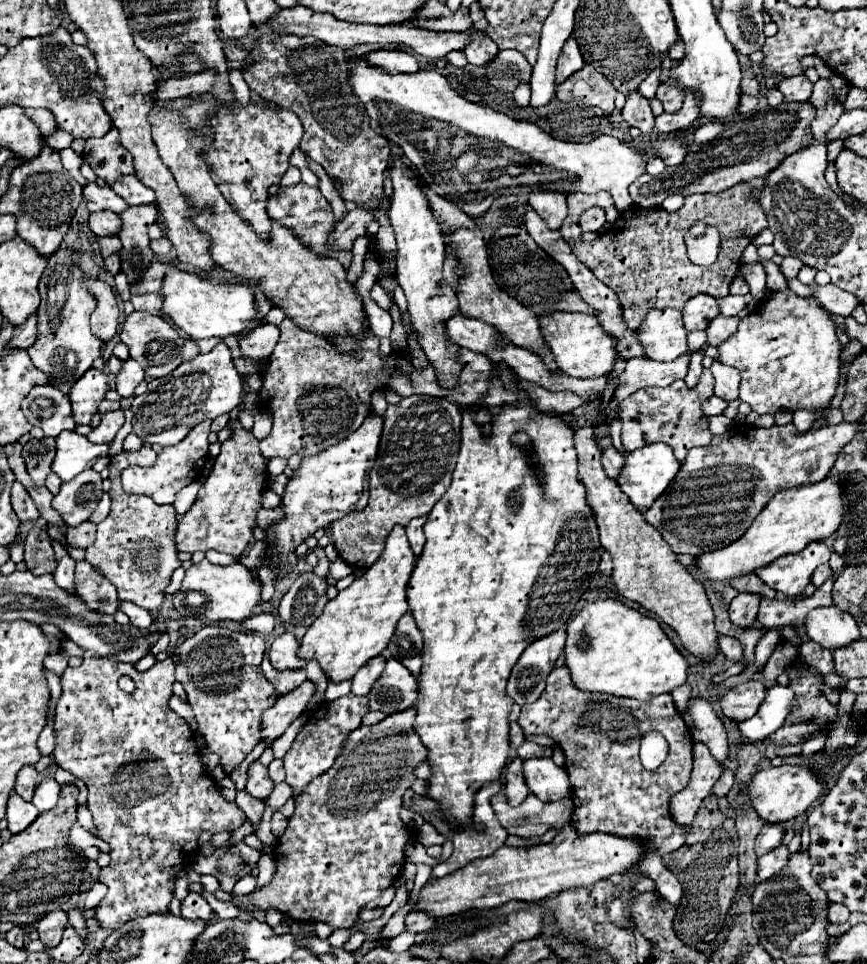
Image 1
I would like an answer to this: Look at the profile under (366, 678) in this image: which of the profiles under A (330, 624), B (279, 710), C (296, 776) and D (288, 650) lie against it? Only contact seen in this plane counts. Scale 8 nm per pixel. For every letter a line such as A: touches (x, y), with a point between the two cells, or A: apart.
A: touches (364, 664)
B: apart
C: touches (357, 695)
D: apart

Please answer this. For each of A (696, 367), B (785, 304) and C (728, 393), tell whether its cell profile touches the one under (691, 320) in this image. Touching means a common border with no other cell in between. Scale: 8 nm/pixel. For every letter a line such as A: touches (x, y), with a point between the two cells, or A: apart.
A: apart
B: apart
C: apart

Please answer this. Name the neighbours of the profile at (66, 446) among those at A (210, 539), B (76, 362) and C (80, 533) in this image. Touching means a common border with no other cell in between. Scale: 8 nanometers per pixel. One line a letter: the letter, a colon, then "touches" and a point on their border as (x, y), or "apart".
A: apart
B: apart
C: apart

